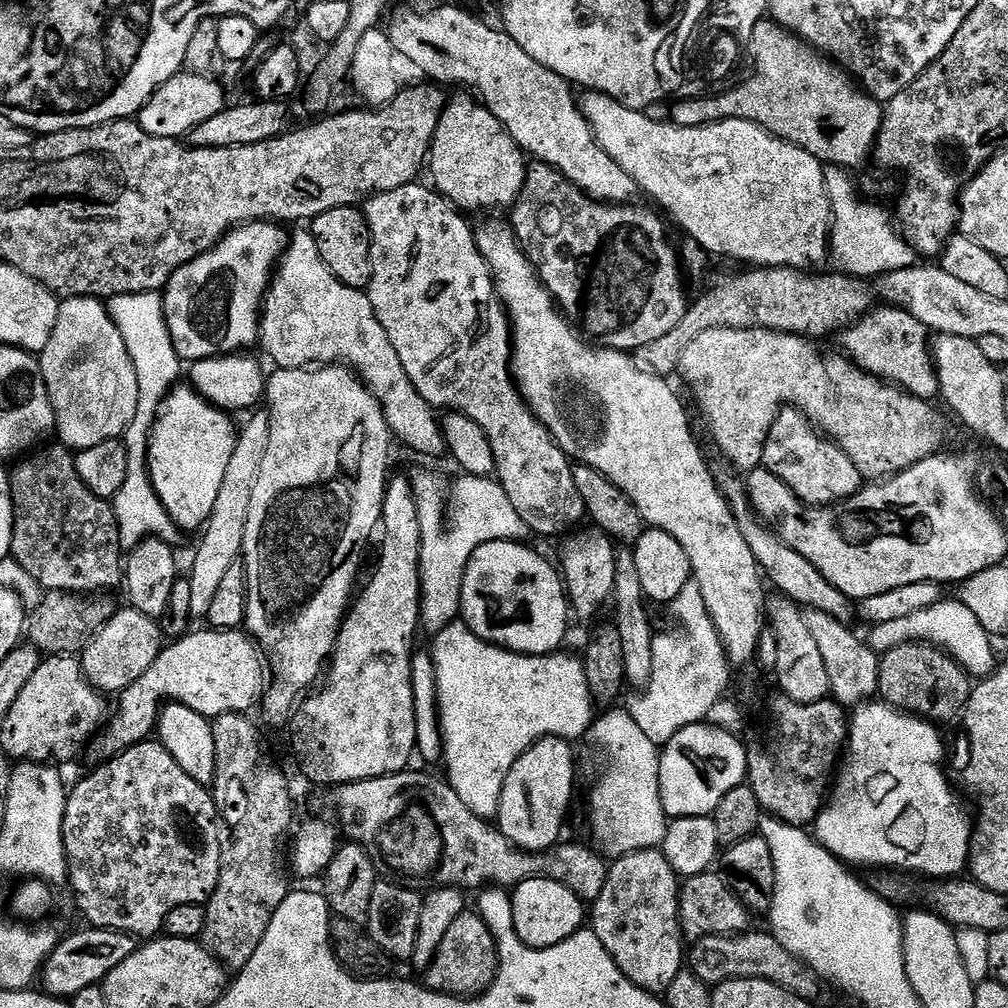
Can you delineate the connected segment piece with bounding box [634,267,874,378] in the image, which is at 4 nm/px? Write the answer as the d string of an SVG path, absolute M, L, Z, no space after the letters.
M753 267L751 270L744 270L741 276L736 276L733 280L728 280L725 284L720 284L717 288L709 290L705 296L700 297L689 303L688 313L682 318L682 322L678 322L678 326L674 326L674 330L669 330L666 334L662 334L662 338L658 338L658 342L650 342L646 346L635 349L634 359L641 368L653 372L655 376L662 376L665 378L671 377L671 372L674 373L679 369L682 362L682 354L686 354L686 346L690 346L690 342L694 338L698 338L698 334L706 334L706 330L714 330L715 328L750 328L755 325L758 328L769 328L771 332L790 332L793 336L803 336L805 338L817 338L816 336L828 336L831 332L836 334L843 333L845 328L850 328L857 324L864 316L867 316L870 309L873 307L874 301L872 296L863 288L861 281L856 278L849 278L847 275L839 274L840 276L816 276L820 274L809 274L807 271L799 268L758 268Z

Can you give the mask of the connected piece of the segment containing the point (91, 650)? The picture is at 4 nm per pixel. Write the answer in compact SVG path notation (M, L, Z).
M124 606L88 642L88 649L82 655L85 678L101 694L119 694L138 682L138 678L142 678L142 674L154 666L154 658L158 658L162 647L162 633L153 617L142 614L137 608Z

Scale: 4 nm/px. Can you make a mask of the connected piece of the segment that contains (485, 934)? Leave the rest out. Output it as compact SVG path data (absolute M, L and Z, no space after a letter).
M466 910L446 930L442 946L432 959L432 965L423 973L423 983L432 992L441 992L447 996L471 998L481 996L496 981L496 970L500 967L500 958L496 954L496 939L480 916L479 911Z

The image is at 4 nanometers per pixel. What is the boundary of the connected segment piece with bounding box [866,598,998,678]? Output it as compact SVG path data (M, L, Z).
M942 598L937 604L930 606L930 610L918 610L918 614L910 614L907 618L875 625L871 631L866 636L866 643L877 654L886 653L894 646L927 642L944 649L953 660L958 661L969 677L990 676L998 667L998 655L992 649L993 637L988 635L982 622L978 622L978 617L958 598Z

